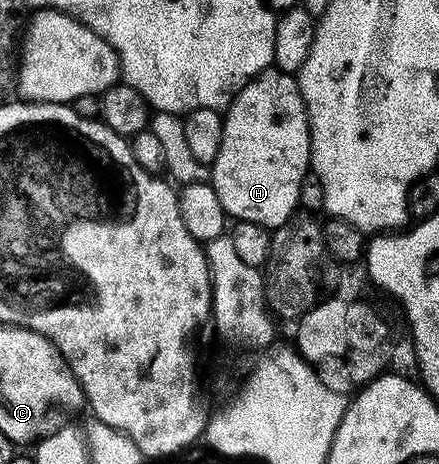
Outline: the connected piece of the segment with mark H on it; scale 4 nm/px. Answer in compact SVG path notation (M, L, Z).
M272 66L266 72L253 77L236 94L234 100L227 105L223 116L221 150L217 150L217 158L209 167L210 186L216 191L228 217L236 221L257 222L274 230L296 215L300 207L302 179L311 168L311 138L306 102L302 100L299 83L292 73L280 72Z

